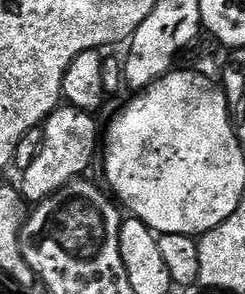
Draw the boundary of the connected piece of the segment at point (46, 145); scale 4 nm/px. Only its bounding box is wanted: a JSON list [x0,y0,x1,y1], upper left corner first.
[19,105,99,205]

